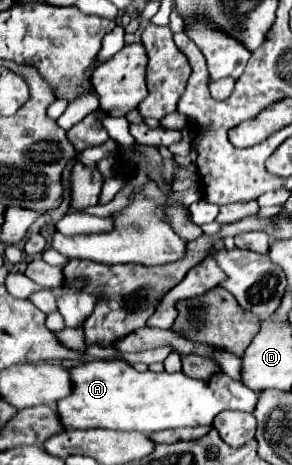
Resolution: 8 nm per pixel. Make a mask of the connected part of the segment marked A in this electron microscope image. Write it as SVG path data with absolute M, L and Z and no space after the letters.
M91 360L79 364L71 370L73 392L71 396L57 402L57 412L63 418L67 428L111 428L111 430L137 430L143 434L153 434L167 428L181 428L181 426L211 426L213 418L223 410L243 410L253 412L257 394L235 382L231 378L215 376L215 380L197 380L189 378L183 372L137 372L123 360Z

